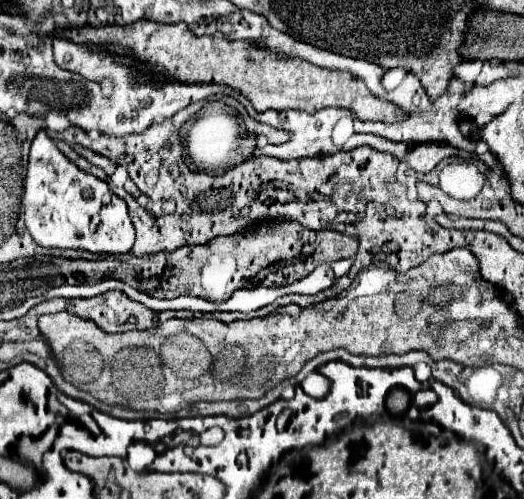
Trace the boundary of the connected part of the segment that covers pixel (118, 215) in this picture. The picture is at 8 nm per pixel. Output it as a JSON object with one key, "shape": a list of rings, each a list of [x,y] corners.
{"shape":[[[40,130],[30,146],[26,184],[22,194],[24,224],[32,238],[46,248],[82,248],[98,254],[124,254],[134,244],[128,206],[104,180],[86,174],[70,162]]]}

